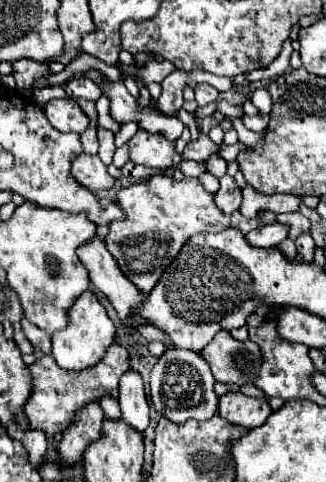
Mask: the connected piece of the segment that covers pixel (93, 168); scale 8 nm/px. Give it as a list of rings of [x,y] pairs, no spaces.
[[[78,155],[72,163],[72,175],[78,179],[80,185],[84,185],[90,191],[112,189],[116,183],[116,179],[108,175],[106,165],[100,161],[98,155]]]

